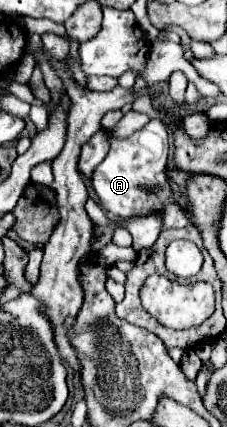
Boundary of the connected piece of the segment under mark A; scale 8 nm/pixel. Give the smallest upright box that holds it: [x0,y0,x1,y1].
[92,119,190,227]

